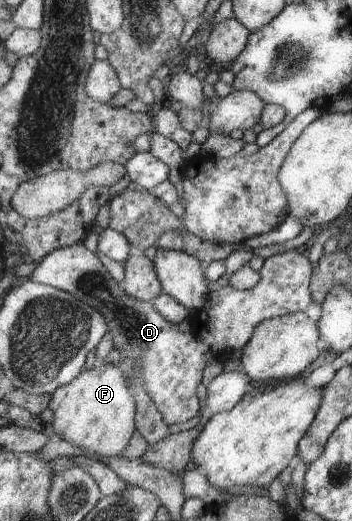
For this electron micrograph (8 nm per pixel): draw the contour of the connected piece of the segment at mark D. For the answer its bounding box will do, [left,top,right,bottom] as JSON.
[31,242,315,424]

